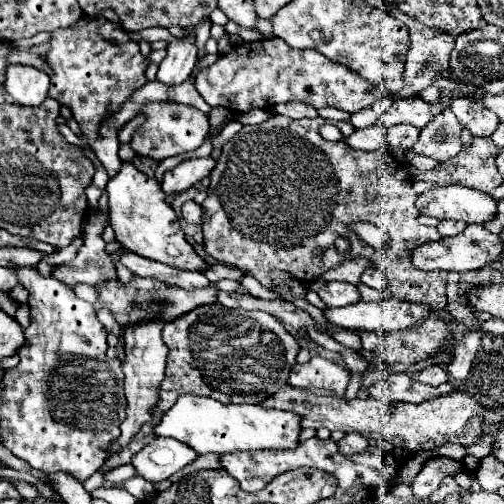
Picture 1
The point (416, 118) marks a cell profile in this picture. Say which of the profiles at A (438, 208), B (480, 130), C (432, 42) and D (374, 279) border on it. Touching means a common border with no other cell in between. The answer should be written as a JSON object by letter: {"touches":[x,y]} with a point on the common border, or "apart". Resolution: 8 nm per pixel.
{"A":"apart","B":"apart","C":{"touches":[408,97]},"D":"apart"}

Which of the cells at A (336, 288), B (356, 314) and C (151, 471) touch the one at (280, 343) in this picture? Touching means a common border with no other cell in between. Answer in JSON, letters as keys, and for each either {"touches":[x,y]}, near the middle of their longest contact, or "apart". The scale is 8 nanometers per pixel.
{"A":"apart","B":"apart","C":{"touches":[141,448]}}

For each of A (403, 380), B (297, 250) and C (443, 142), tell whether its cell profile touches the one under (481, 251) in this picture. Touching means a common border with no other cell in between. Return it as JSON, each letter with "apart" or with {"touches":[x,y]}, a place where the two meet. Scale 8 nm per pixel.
{"A":"apart","B":{"touches":[423,270]},"C":"apart"}

